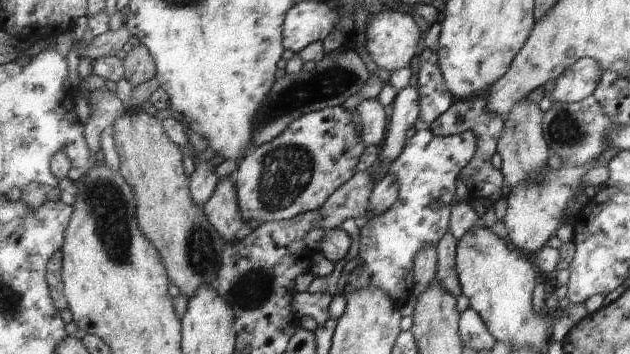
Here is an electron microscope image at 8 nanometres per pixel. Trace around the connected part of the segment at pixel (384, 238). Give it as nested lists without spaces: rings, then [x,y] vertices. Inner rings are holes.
[[[434,59],[419,64],[416,84],[418,85],[416,89],[418,92],[419,112],[413,124],[415,134],[409,138],[409,142],[404,144],[399,156],[388,166],[388,172],[396,178],[396,183],[398,184],[397,198],[385,212],[363,222],[363,224],[359,224],[358,251],[355,254],[358,254],[359,258],[363,261],[363,265],[355,267],[347,275],[344,287],[344,294],[359,287],[368,287],[369,285],[379,287],[391,298],[391,302],[394,302],[395,306],[401,306],[412,292],[414,286],[412,277],[413,257],[418,254],[423,245],[430,244],[432,247],[435,247],[439,238],[448,230],[450,207],[456,199],[455,182],[457,181],[457,176],[462,167],[471,160],[475,150],[475,137],[471,131],[463,131],[461,134],[441,137],[440,135],[433,134],[430,130],[430,124],[438,116],[441,116],[451,106],[453,101]],[[433,200],[439,200],[443,206],[431,210],[429,204]]]

